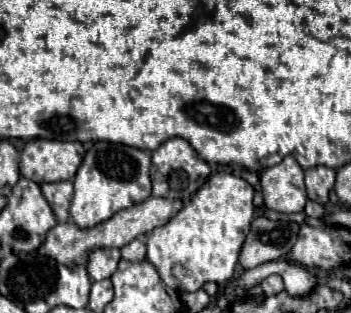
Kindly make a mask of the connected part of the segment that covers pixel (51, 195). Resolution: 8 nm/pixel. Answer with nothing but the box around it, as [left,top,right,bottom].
[41,182,73,222]

